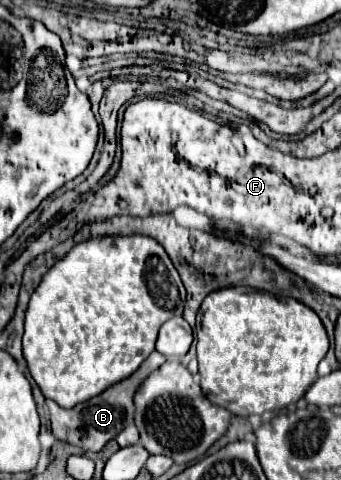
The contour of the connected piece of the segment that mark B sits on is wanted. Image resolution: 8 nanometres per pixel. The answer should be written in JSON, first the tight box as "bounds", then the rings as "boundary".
{"bounds":[45,352,167,452],"boundary":[[[151,352],[147,356],[147,360],[137,368],[135,374],[131,374],[129,378],[109,386],[105,392],[93,396],[91,400],[87,402],[81,402],[73,408],[61,408],[57,406],[53,400],[45,400],[47,402],[47,408],[49,408],[49,416],[51,416],[51,430],[55,434],[55,438],[59,440],[65,440],[69,444],[75,444],[79,446],[81,450],[85,452],[99,452],[105,442],[109,442],[111,438],[115,438],[125,426],[133,424],[133,394],[139,386],[141,380],[145,380],[157,366],[161,366],[167,358],[159,352]]]}

